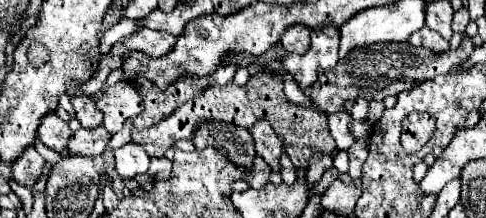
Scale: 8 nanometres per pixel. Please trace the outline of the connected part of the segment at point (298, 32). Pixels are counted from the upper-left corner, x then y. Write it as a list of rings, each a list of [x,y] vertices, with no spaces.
[[[299,25],[287,27],[287,31],[283,33],[283,39],[281,39],[281,45],[289,53],[305,53],[309,47],[307,27],[299,27]]]

